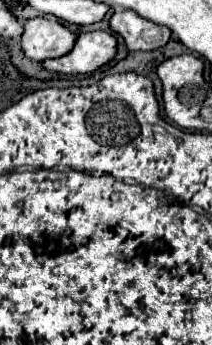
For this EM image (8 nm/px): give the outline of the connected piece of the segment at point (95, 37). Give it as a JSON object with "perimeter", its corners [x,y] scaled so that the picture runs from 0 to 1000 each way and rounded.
{"perimeter":[[[509,90],[377,96],[330,154],[274,171],[217,171],[189,188],[302,217],[434,212],[547,159],[547,113]]]}

